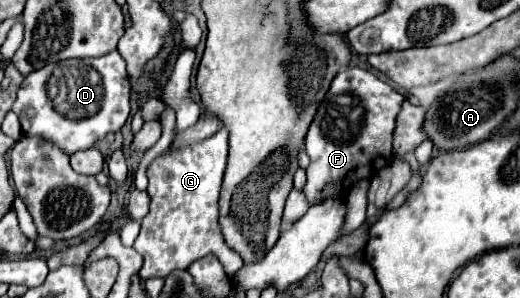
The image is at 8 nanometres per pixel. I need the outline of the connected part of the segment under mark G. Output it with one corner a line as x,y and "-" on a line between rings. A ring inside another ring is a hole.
219,129
213,137
189,147
169,147
147,167
147,193
151,197
151,207
141,221
141,233
133,245
143,257
143,267
139,269
141,281
151,277
167,277
175,269
187,269
193,261
209,253
219,257
230,277
243,266
244,262
238,253
209,243
223,241
219,229
219,191
227,167
227,139
229,131

